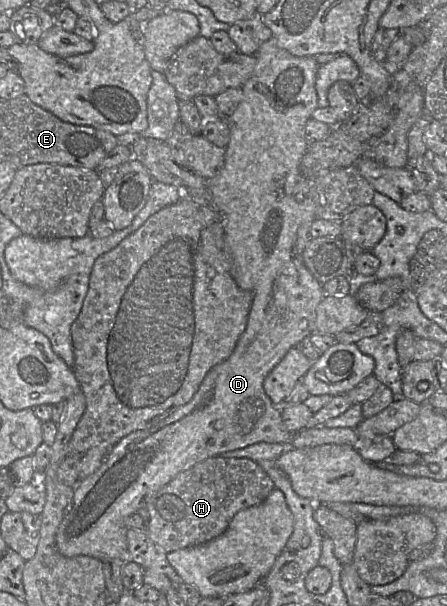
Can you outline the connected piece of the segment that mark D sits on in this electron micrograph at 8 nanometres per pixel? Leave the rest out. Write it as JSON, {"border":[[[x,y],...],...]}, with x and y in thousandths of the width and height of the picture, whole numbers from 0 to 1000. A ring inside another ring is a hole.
{"border":[[[613,63],[588,71],[566,91],[575,102],[562,127],[539,144],[544,163],[523,186],[506,193],[515,231],[503,244],[501,272],[485,289],[461,299],[474,338],[485,345],[503,383],[517,452],[537,477],[564,485],[550,541],[517,586],[463,616],[421,665],[333,708],[275,721],[244,741],[235,759],[210,781],[172,794],[163,822],[125,878],[128,906],[148,919],[197,916],[228,927],[255,921],[268,921],[280,929],[293,927],[280,856],[318,840],[398,781],[465,756],[582,729],[629,731],[642,739],[691,739],[729,733],[790,736],[801,724],[790,706],[711,703],[647,713],[631,696],[629,677],[611,667],[588,640],[595,620],[642,581],[707,548],[707,508],[729,487],[720,469],[687,446],[676,426],[698,393],[694,376],[707,356],[696,325],[698,295],[673,290],[671,267],[689,243],[682,206],[711,177],[705,139],[716,104],[705,96],[660,92],[626,81]],[[615,350],[629,358],[629,373],[611,404],[595,408],[588,399],[591,381]]]}

